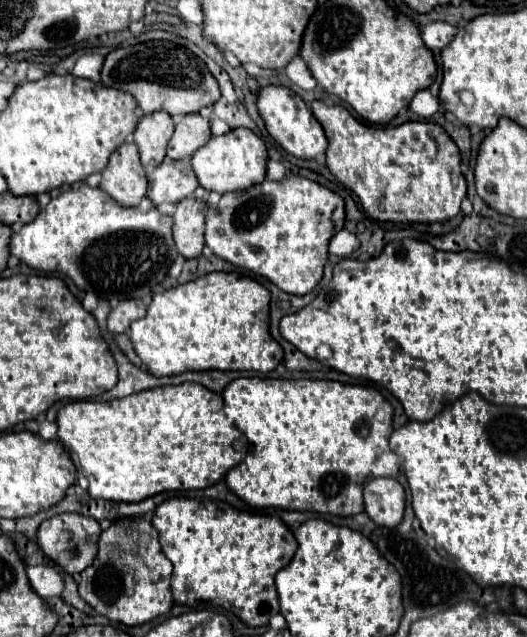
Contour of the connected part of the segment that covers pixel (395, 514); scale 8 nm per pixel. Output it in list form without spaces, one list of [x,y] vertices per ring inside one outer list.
[[[378,477],[364,485],[364,505],[368,517],[384,527],[400,525],[404,517],[406,493],[392,477]]]

